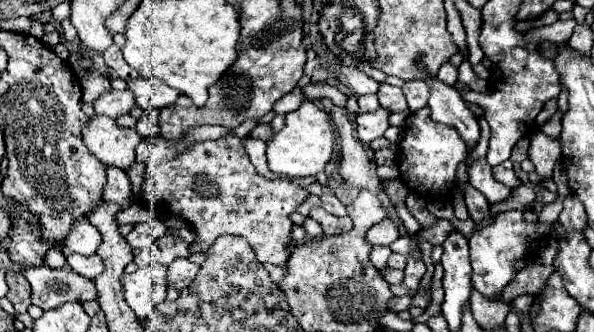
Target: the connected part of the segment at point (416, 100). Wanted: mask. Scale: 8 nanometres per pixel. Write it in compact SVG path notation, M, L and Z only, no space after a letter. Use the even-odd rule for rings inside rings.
M407 81L403 87L403 93L407 97L407 105L411 111L421 109L427 105L427 99L431 95L431 85L425 81Z

